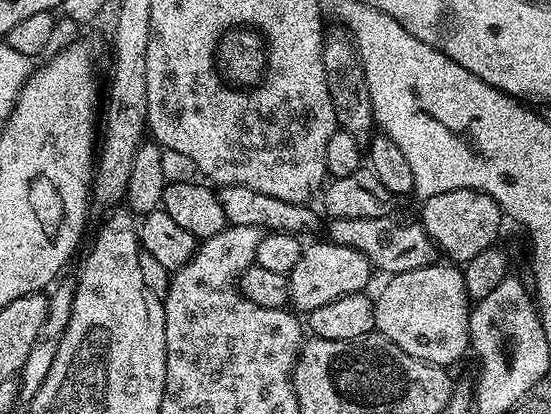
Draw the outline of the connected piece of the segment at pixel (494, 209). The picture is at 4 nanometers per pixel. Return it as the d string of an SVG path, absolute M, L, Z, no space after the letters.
M457 188L453 192L437 192L437 196L422 199L423 215L421 221L425 232L435 241L436 247L448 254L455 264L466 264L477 256L477 252L485 252L485 248L496 245L500 241L499 229L505 223L505 215L501 207L483 190Z

